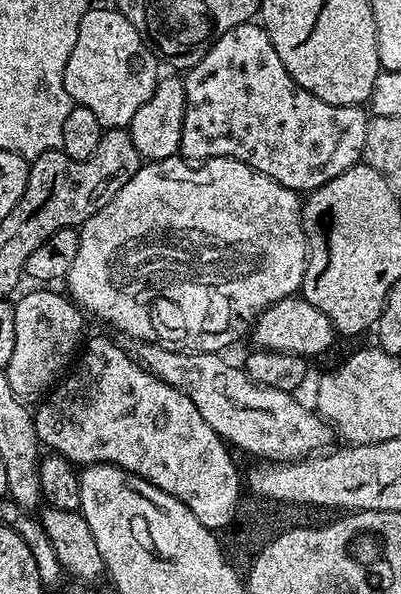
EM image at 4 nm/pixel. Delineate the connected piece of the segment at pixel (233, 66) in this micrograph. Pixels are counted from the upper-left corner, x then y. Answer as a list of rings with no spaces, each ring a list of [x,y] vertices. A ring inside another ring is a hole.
[[[259,22],[234,25],[212,42],[212,48],[183,76],[186,113],[182,121],[180,155],[189,161],[237,159],[286,189],[307,193],[326,185],[338,173],[361,162],[366,145],[369,112],[363,106],[330,105],[302,89],[282,65],[270,37]]]

